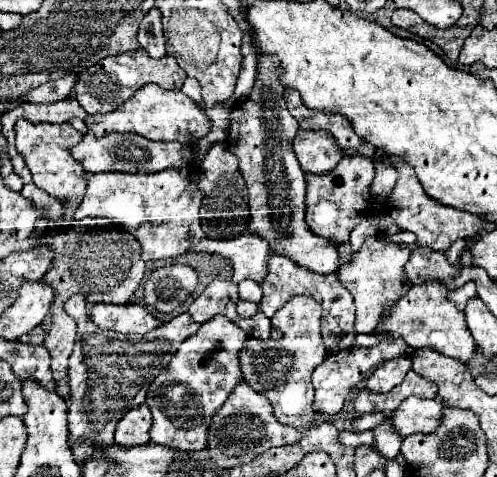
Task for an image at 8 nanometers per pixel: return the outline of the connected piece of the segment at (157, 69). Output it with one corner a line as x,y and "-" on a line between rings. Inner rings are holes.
139,49
139,51
131,51
131,53
121,53
115,57
105,57
91,69
85,69
77,77
75,93
77,93
77,101
89,115
105,115
105,113
115,111
119,105
123,105
145,83
157,83
163,89
179,91
183,87
185,79
187,79
187,75
177,65
175,57
165,55
163,59
151,59
143,49

